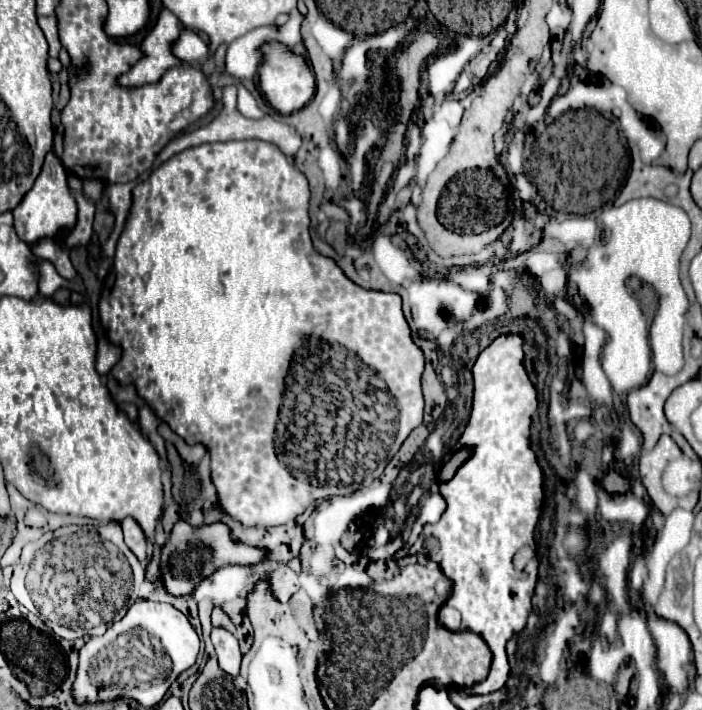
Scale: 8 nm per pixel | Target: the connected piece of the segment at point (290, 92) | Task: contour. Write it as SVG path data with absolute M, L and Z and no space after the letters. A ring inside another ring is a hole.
M263 43L259 51L263 57L257 69L259 91L267 99L269 107L277 107L277 111L287 111L287 115L291 111L303 109L313 99L313 93L315 93L315 79L307 63L307 57L301 53L295 53L283 43Z

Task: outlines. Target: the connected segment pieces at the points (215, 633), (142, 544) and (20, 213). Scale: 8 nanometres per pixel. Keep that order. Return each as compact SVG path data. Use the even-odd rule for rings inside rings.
M213 627L211 631L211 641L215 645L215 653L219 659L219 667L237 677L239 675L239 665L241 665L241 651L239 651L239 641L233 633L229 633L223 627Z
M125 517L121 521L123 533L125 533L125 543L127 547L137 555L137 559L145 565L147 563L147 537L143 537L143 529L133 517Z
M47 153L43 169L35 179L35 185L25 193L23 201L13 209L13 217L15 217L15 231L19 239L23 239L25 243L35 243L45 237L57 237L57 231L67 235L75 227L77 205L69 193L65 169L61 161L55 157L55 153Z

